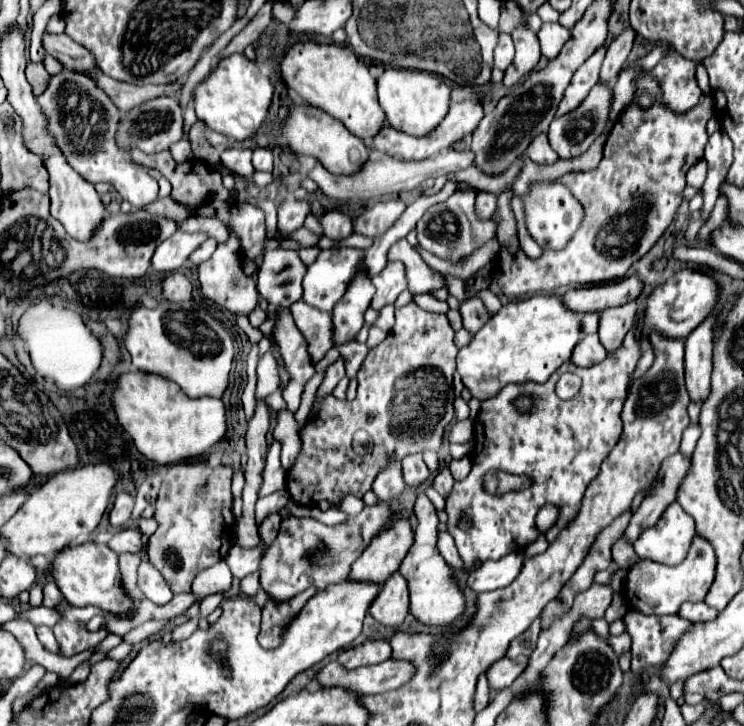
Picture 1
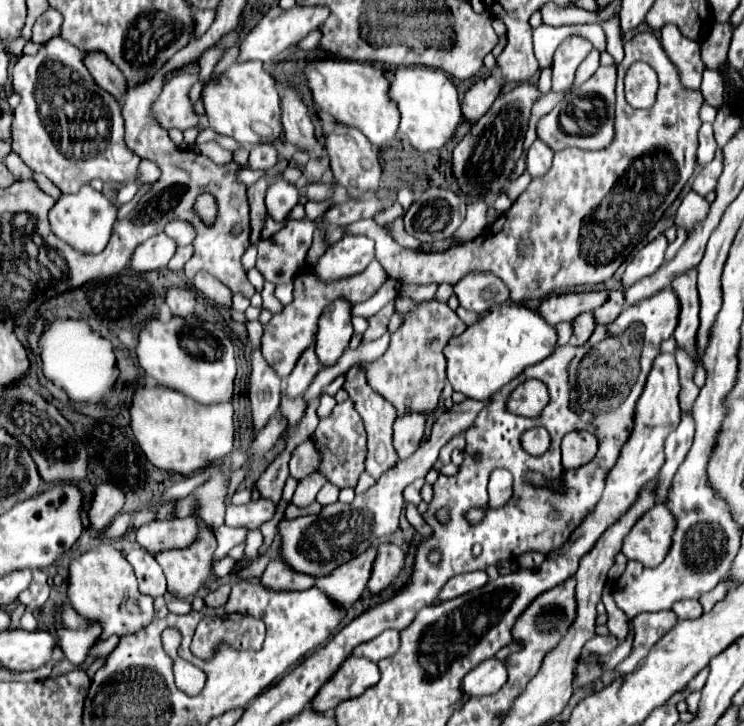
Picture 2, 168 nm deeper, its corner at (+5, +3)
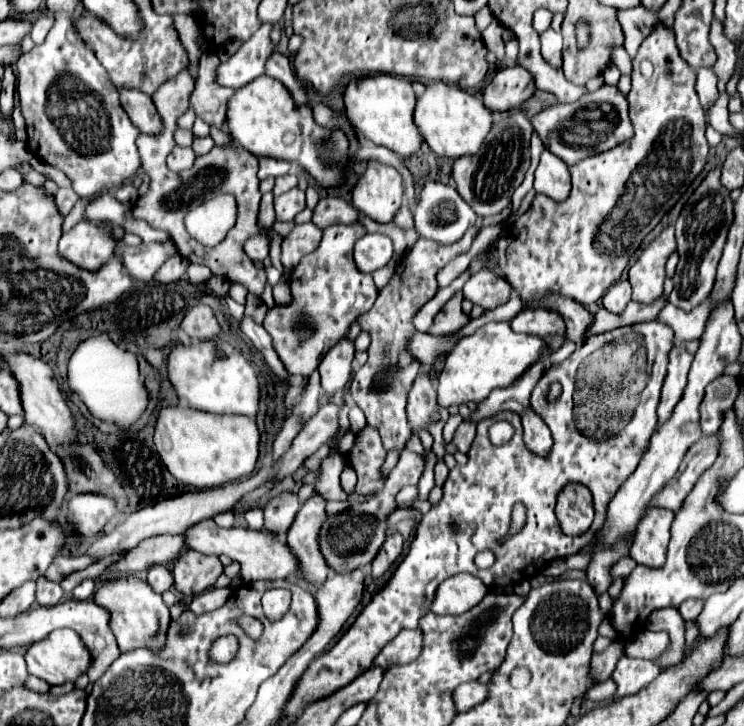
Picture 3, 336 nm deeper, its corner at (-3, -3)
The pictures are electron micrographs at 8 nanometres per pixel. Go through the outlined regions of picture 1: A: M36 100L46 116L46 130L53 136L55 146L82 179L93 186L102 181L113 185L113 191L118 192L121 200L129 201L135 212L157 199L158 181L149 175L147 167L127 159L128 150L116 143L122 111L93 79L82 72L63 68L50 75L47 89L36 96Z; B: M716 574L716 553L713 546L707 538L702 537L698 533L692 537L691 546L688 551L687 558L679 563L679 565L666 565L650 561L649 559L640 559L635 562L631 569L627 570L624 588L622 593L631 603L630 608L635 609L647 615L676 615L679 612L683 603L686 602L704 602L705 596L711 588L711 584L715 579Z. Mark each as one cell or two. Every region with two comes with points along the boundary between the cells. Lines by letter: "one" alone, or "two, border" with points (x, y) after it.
A: one
B: one

